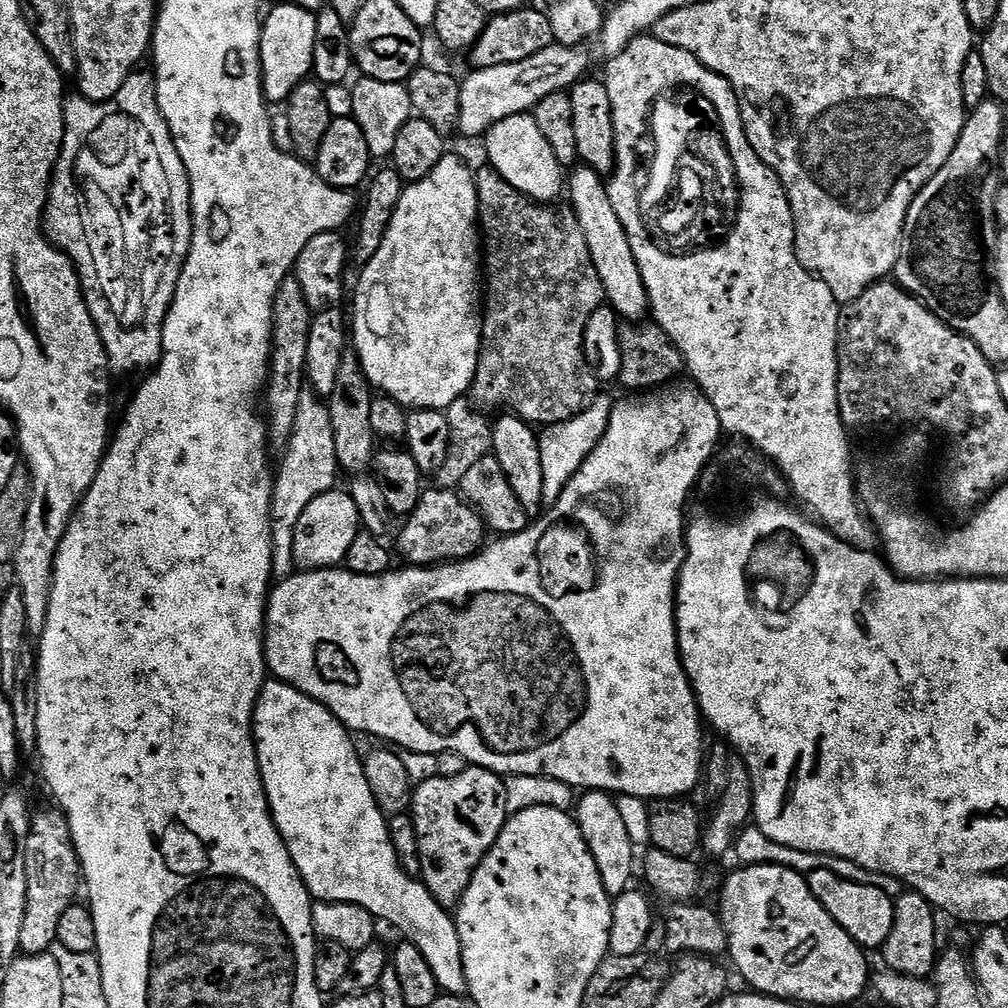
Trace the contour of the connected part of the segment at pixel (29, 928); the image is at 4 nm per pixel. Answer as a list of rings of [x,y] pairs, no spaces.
[[[58,806],[44,808],[32,817],[32,824],[27,828],[29,836],[25,844],[25,866],[26,866],[26,910],[22,923],[22,932],[19,935],[20,952],[25,956],[42,956],[51,953],[53,944],[58,938],[58,926],[62,914],[70,910],[70,906],[77,903],[76,891],[81,891],[82,876],[80,859],[76,856],[76,847],[72,844],[72,831],[68,825],[64,811]]]

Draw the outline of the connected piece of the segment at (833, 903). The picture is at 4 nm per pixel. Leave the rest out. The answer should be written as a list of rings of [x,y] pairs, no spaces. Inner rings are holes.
[[[831,870],[807,873],[806,879],[814,898],[818,898],[818,902],[831,914],[834,922],[838,922],[838,926],[842,926],[842,930],[850,934],[850,938],[854,938],[865,950],[883,949],[886,938],[890,938],[890,926],[894,926],[896,906],[893,897],[882,894],[882,890],[874,886],[846,882]]]

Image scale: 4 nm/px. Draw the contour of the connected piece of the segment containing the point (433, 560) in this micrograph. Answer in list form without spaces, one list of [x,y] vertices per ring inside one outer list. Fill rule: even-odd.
[[[448,488],[424,491],[416,509],[403,521],[400,552],[409,565],[435,566],[468,560],[485,547],[483,515],[459,491],[456,492]]]

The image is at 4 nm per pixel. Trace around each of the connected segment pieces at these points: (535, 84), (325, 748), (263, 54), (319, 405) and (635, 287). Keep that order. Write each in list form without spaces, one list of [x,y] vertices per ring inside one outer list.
[[[554,43],[539,54],[525,58],[523,62],[510,62],[510,66],[490,66],[469,71],[469,76],[463,77],[460,85],[459,131],[461,133],[464,131],[468,136],[483,137],[495,124],[502,122],[502,118],[531,113],[532,109],[538,106],[538,102],[542,102],[542,98],[547,98],[550,94],[568,92],[572,85],[589,75],[588,63],[591,62],[592,56],[587,52],[588,50],[584,46],[568,47]]]
[[[272,678],[265,683],[256,703],[252,736],[256,739],[256,757],[268,795],[268,810],[309,893],[317,901],[357,904],[376,917],[377,921],[384,923],[385,920],[393,924],[407,943],[422,950],[422,958],[430,962],[430,970],[434,970],[434,978],[438,978],[441,993],[464,996],[468,983],[466,970],[462,966],[462,942],[458,938],[453,913],[433,898],[423,882],[413,873],[412,877],[400,865],[400,856],[388,833],[389,821],[374,794],[370,794],[370,782],[366,782],[364,762],[361,753],[356,753],[353,733],[313,696],[307,696],[284,681]]]
[[[287,2],[265,15],[260,29],[260,75],[264,99],[269,105],[283,105],[292,91],[313,75],[312,63],[316,49],[316,16]]]
[[[304,387],[298,398],[298,414],[294,422],[292,439],[286,445],[288,453],[274,476],[272,486],[272,575],[277,581],[285,580],[297,571],[294,562],[294,526],[302,518],[306,506],[322,494],[337,487],[336,447],[334,446],[334,426],[330,422],[327,403]]]
[[[580,166],[571,173],[570,192],[571,188],[570,207],[582,226],[582,234],[586,234],[586,246],[590,246],[590,258],[594,258],[598,278],[602,278],[607,303],[615,310],[617,317],[628,322],[643,321],[650,312],[648,291],[642,282],[634,250],[630,250],[630,238],[618,214],[614,214],[605,177],[592,168]]]

